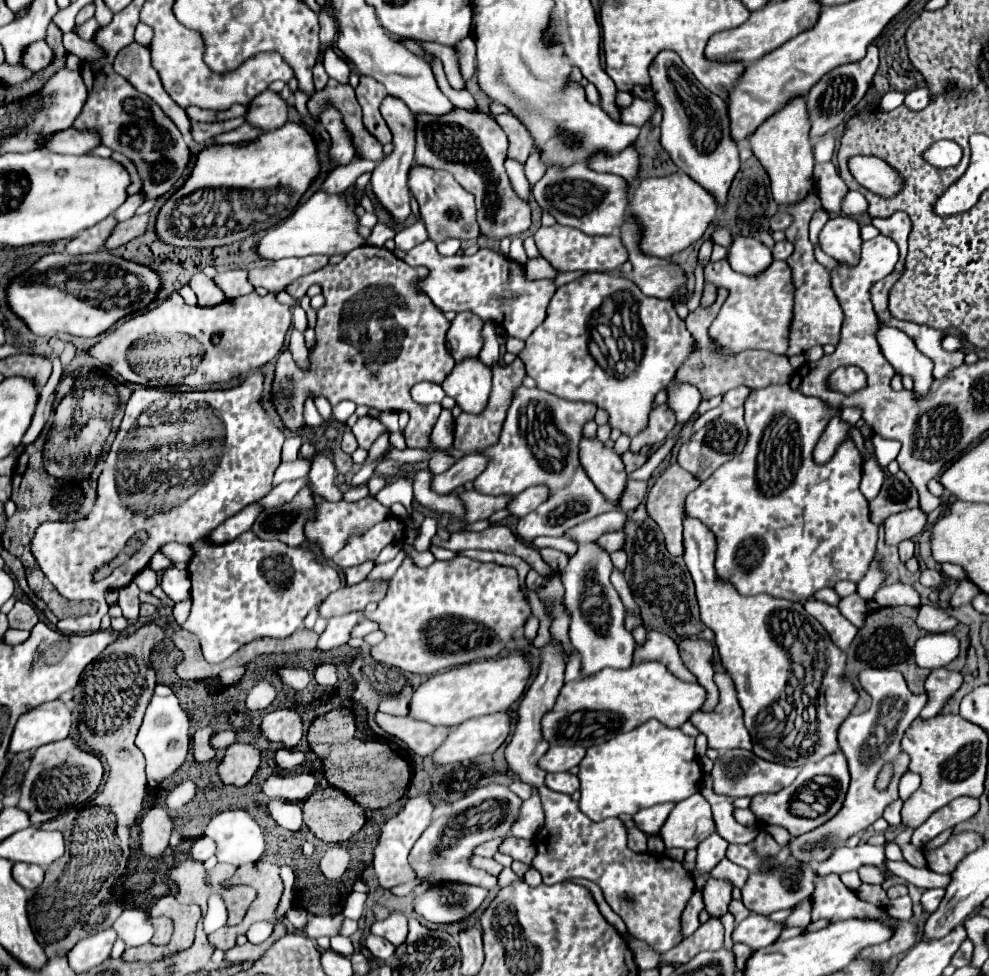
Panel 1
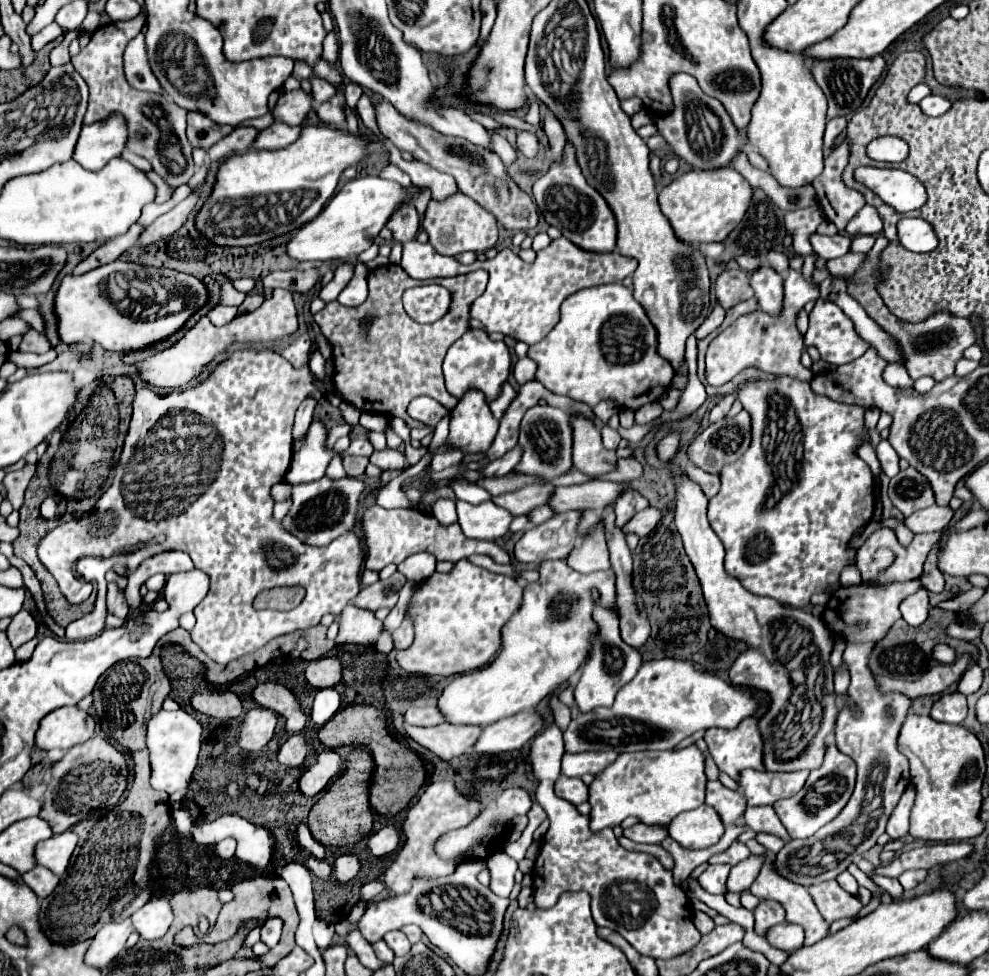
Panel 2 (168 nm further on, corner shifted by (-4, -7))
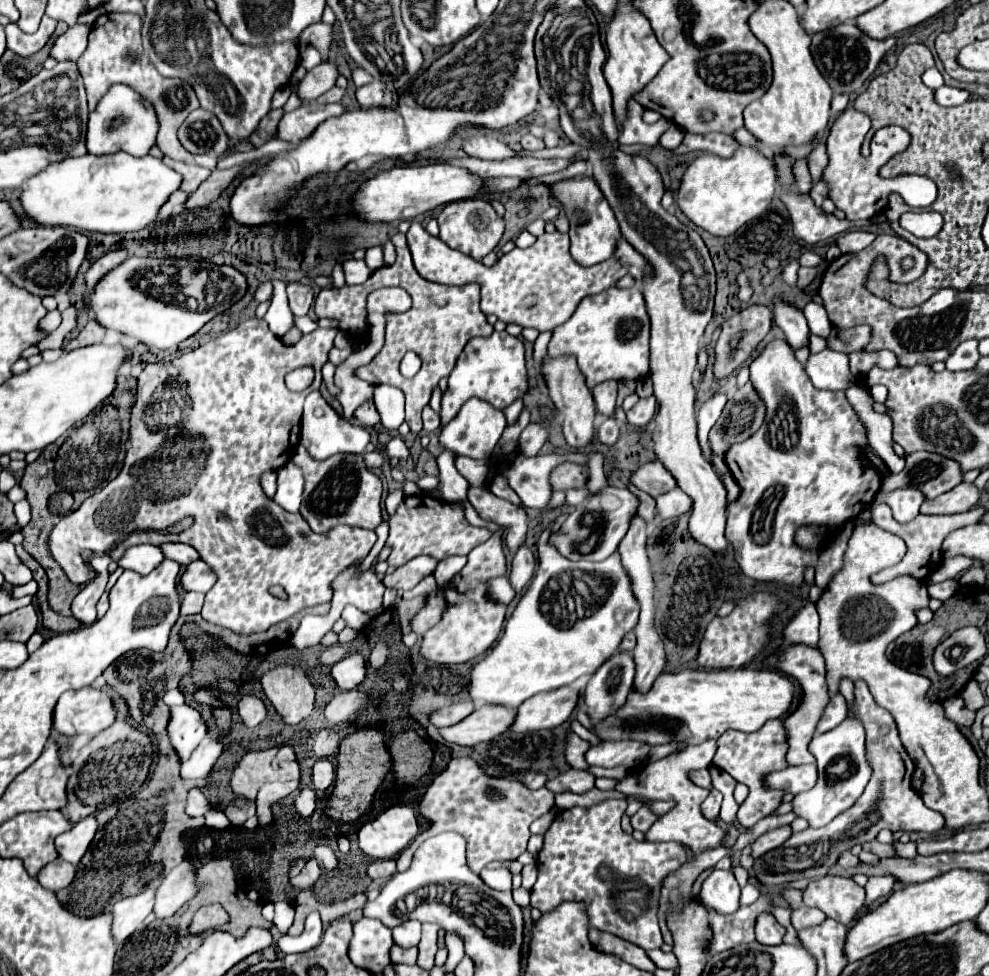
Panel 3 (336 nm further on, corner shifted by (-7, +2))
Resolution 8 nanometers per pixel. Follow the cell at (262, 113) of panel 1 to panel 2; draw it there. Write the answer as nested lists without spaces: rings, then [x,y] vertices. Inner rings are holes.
[[[296,89],[290,93],[282,93],[278,103],[272,109],[276,123],[288,123],[290,127],[296,127],[304,121],[306,113],[312,109],[312,95],[306,95],[304,91]]]

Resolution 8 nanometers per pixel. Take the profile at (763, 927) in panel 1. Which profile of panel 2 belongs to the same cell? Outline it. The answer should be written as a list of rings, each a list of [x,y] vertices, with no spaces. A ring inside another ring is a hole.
[[[784,921],[784,923],[776,925],[776,927],[770,927],[768,935],[764,935],[764,937],[766,937],[766,941],[772,947],[790,953],[790,951],[802,947],[802,943],[804,943],[804,929],[800,925],[792,925],[792,923]]]

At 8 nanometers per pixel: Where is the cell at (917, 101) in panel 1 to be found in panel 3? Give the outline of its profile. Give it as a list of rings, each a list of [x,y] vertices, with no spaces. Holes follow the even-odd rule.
[[[941,86],[935,90],[935,100],[941,106],[959,106],[969,100],[969,92],[959,90],[959,88],[951,88],[951,86]]]

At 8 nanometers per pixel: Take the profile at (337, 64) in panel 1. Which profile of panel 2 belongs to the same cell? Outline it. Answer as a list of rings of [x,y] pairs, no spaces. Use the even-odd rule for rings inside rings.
[[[348,81],[346,83],[346,103],[348,103],[348,107],[356,107],[360,95],[362,95],[362,87],[352,83],[352,81]]]

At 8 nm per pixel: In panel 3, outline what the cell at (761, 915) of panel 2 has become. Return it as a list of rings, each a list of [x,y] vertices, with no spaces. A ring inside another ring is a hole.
[[[761,914],[755,926],[757,942],[765,946],[779,946],[785,936],[785,928],[773,918],[773,914]]]

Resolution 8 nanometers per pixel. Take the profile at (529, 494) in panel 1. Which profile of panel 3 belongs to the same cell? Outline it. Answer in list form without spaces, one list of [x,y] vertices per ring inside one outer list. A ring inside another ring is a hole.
[[[659,460],[643,464],[637,472],[633,472],[631,482],[639,490],[645,490],[647,494],[651,494],[653,498],[657,498],[659,494],[665,494],[667,490],[675,488],[675,478],[671,476],[671,472]]]

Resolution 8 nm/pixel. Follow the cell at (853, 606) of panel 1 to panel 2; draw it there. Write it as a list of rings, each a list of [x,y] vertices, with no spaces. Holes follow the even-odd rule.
[[[850,643],[844,651],[844,661],[848,663],[852,677],[848,695],[862,709],[862,715],[854,717],[850,709],[844,707],[836,721],[836,745],[844,755],[852,757],[858,767],[856,789],[848,805],[834,821],[830,821],[824,829],[808,839],[788,841],[776,855],[778,873],[806,887],[836,879],[842,871],[846,871],[854,857],[874,847],[876,839],[886,829],[886,821],[892,809],[898,803],[898,791],[902,797],[910,783],[908,759],[898,751],[898,735],[904,717],[910,713],[910,699],[898,691],[880,691],[876,677],[866,669],[866,661],[862,659],[862,655],[866,655],[866,647],[872,647],[872,643]]]

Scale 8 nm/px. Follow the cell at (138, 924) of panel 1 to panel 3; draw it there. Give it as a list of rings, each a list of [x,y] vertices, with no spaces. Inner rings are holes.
[[[189,860],[177,864],[157,890],[155,914],[157,918],[173,916],[185,902],[195,898],[201,890],[201,884],[195,880],[195,868]]]

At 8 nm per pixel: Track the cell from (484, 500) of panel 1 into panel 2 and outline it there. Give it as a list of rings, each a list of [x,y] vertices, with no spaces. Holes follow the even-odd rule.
[[[524,485],[518,491],[492,497],[492,501],[498,507],[508,509],[516,517],[516,515],[526,515],[530,509],[544,505],[548,501],[548,497],[552,495],[552,489],[554,489],[554,485],[544,485],[544,487],[542,485]]]

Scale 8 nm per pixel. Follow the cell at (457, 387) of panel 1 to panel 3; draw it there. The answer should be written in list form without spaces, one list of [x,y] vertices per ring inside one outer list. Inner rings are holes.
[[[471,398],[465,402],[465,406],[459,410],[459,414],[441,428],[439,440],[445,448],[453,450],[459,456],[469,456],[469,458],[489,458],[493,454],[493,448],[497,446],[501,434],[505,430],[505,414],[501,410],[495,410],[491,404]]]

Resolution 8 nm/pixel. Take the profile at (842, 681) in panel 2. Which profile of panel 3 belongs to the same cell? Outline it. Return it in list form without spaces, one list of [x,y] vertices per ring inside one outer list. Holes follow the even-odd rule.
[[[841,694],[831,696],[831,700],[829,700],[829,704],[825,706],[823,716],[821,716],[819,724],[817,724],[815,734],[823,734],[823,732],[827,732],[827,730],[839,726],[839,724],[845,720],[845,716],[847,716],[847,704],[845,704],[845,698],[843,698]]]

